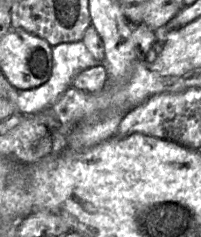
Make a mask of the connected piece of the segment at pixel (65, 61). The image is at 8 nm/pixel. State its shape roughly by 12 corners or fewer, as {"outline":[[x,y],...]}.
{"outline":[[81,41],[52,46],[50,78],[18,91],[18,113],[52,106],[81,71],[103,63]]}

